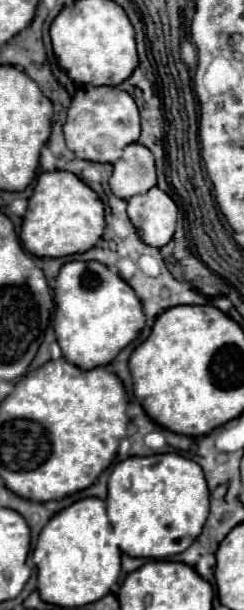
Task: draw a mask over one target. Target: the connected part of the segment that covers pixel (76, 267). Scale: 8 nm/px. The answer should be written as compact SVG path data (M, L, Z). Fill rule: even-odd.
M69 261L55 281L55 335L63 357L79 369L109 365L145 327L135 291L99 261Z

